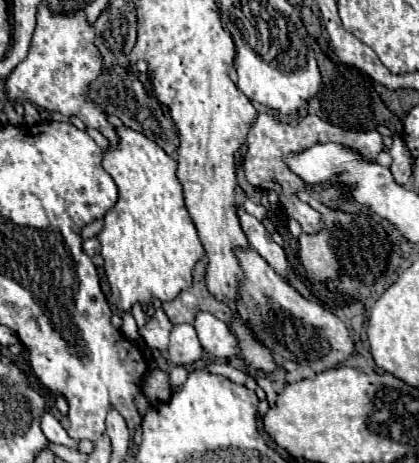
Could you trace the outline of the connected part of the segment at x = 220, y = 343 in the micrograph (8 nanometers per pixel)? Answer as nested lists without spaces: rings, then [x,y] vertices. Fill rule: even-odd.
[[[197,313],[195,317],[195,331],[203,345],[203,349],[219,359],[229,359],[239,355],[239,341],[231,327],[217,319],[211,313]]]

